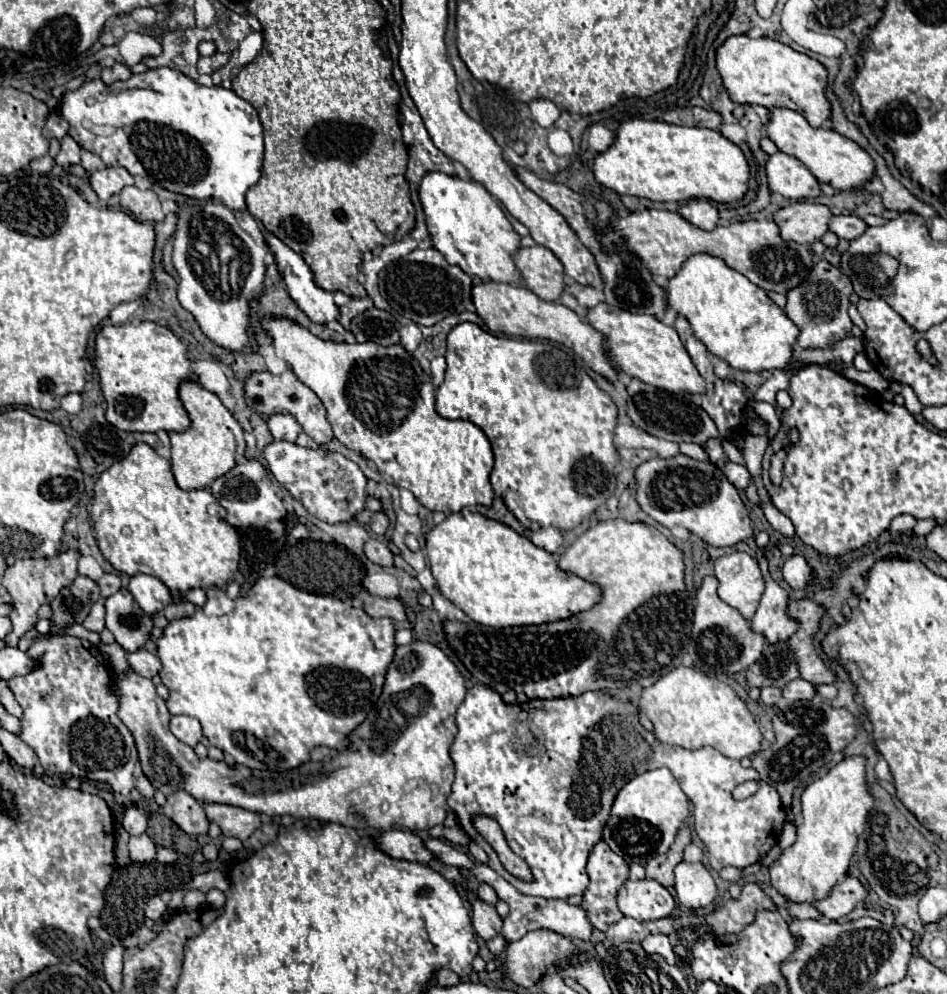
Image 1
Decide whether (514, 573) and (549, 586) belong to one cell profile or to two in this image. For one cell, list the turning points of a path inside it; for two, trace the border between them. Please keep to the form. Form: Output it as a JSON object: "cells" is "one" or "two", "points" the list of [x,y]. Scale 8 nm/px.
{"cells":"one","points":[[544,587]]}

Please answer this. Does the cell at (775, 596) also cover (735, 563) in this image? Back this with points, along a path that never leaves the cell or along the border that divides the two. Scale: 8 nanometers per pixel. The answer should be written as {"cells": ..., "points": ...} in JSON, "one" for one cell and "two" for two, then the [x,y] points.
{"cells":"two","points":[[751,621],[754,617],[754,614],[756,613],[756,610],[758,609],[765,588],[763,575],[761,569],[759,568],[759,563],[756,557]]}

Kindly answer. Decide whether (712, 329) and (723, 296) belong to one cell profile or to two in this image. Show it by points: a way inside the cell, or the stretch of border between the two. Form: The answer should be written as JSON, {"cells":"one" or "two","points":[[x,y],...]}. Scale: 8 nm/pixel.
{"cells":"one","points":[[721,325]]}

